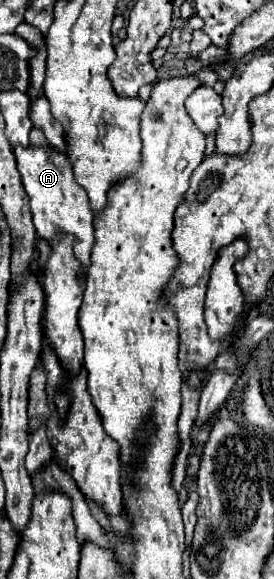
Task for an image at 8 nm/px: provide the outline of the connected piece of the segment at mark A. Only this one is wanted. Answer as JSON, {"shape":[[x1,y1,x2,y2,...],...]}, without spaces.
{"shape":[[16,148,16,162,18,162,18,172,22,174,22,184,24,190,30,198,30,210,34,214,34,226,38,236,44,240,58,238,62,234,74,236,74,256,80,262,80,274,78,280,86,282,88,268,90,268,90,256,92,256,92,246,94,246,94,218,88,208,88,196,82,186,76,184,72,176,72,166,68,162,68,156,62,152,50,152,44,148]]}

